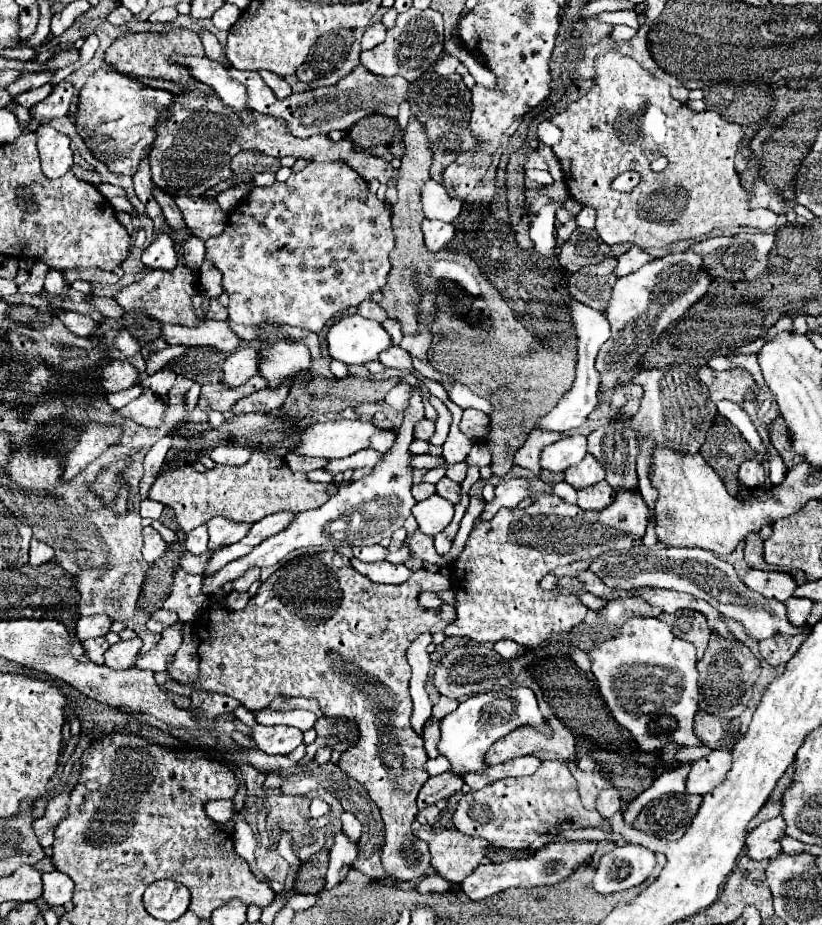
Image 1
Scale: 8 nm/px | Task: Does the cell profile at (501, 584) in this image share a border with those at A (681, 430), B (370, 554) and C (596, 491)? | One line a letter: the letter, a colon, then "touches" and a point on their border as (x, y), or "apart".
A: touches (644, 499)
B: apart
C: touches (598, 510)

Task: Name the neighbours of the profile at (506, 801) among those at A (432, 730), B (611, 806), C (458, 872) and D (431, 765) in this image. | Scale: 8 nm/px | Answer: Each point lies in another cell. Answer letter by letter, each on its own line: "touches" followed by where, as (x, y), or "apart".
A: apart
B: touches (600, 814)
C: touches (472, 835)
D: apart

